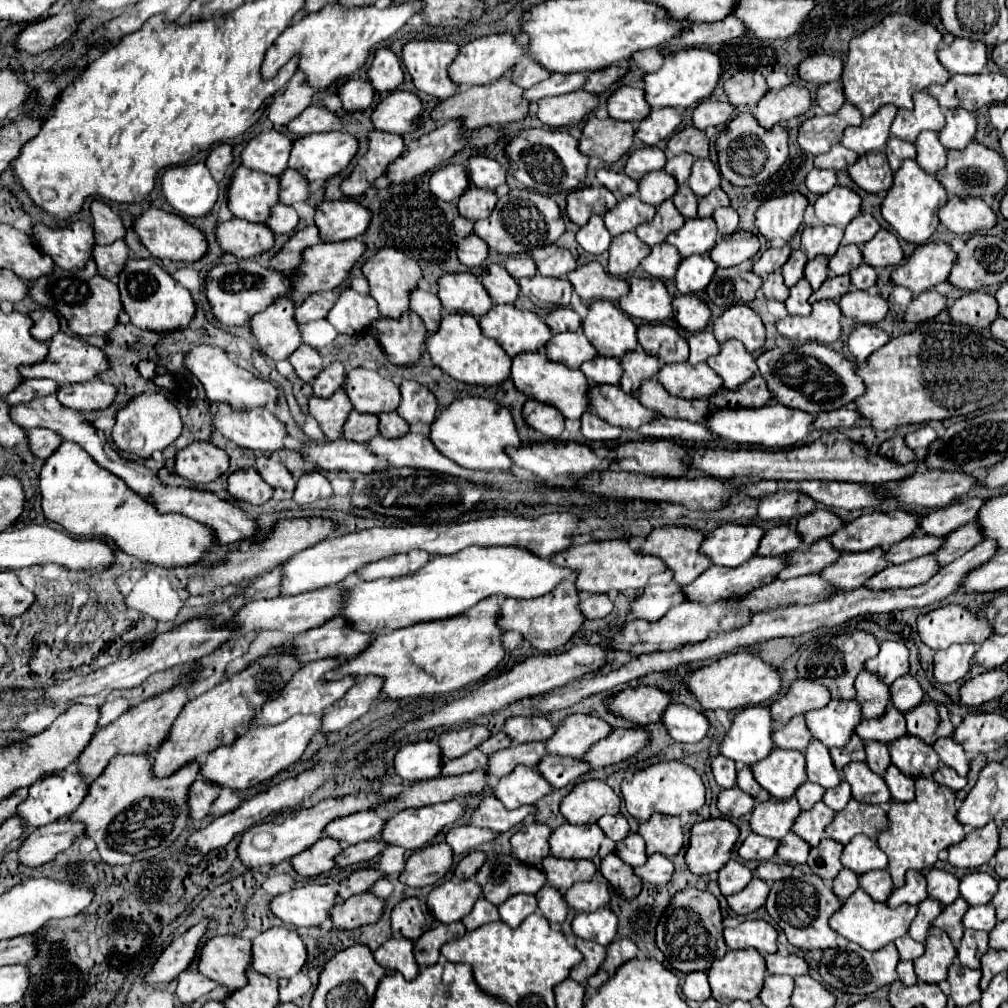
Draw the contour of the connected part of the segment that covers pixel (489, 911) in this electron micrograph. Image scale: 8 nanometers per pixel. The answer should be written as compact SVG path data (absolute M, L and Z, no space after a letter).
M478 898L472 912L462 922L464 922L466 930L476 930L476 928L480 928L484 924L490 924L490 922L496 922L496 920L500 920L498 908L494 904L488 904L488 900Z

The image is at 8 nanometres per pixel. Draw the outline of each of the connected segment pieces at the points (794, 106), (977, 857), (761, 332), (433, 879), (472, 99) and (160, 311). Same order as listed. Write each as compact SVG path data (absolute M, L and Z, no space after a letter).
M786 86L782 90L770 90L756 106L754 118L764 126L772 128L774 124L788 122L790 118L802 116L812 104L810 92L802 86Z
M986 824L970 832L962 842L948 848L948 862L956 868L980 868L1000 848L1000 834L996 824Z
M732 306L714 322L714 336L718 342L740 340L748 352L760 350L766 342L766 328L760 316L748 306Z
M430 844L416 850L400 874L400 882L406 886L422 888L436 884L452 868L452 848L448 844Z
M502 76L500 80L496 80L494 84L486 84L486 86L472 86L466 90L460 90L458 94L454 94L450 100L444 100L434 112L432 118L438 120L438 124L444 124L448 120L456 120L460 118L464 128L482 128L482 126L498 126L498 124L508 124L514 120L524 120L528 116L530 110L530 102L522 98L524 90L516 84L512 84L510 76Z
M128 260L126 268L118 276L118 286L124 310L136 328L154 332L182 330L192 322L196 314L196 304L190 292L152 260Z

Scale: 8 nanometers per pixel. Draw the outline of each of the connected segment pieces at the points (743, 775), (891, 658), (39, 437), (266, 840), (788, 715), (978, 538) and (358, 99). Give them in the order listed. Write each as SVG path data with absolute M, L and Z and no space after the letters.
M742 766L738 770L738 788L742 788L746 794L750 794L756 800L756 804L766 802L770 798L768 792L764 792L764 788L760 788L760 784L756 784L750 766Z
M886 640L880 644L880 654L866 662L866 670L880 676L882 682L892 684L910 670L910 652L902 642Z
M36 428L36 430L28 430L28 444L36 458L46 460L62 444L62 438L52 430Z
M362 790L358 794L348 794L348 796L342 796L342 798L322 800L308 810L292 810L292 812L286 810L286 812L274 816L270 822L252 826L250 830L244 832L244 836L240 840L240 846L238 846L240 860L248 868L260 868L264 864L280 864L282 860L290 860L298 852L304 852L306 848L316 844L322 838L322 832L324 832L326 824L330 824L332 820L344 818L344 816L350 816L350 814L362 812L362 810L376 810L376 808L384 806L388 800L390 800L390 796L382 796L374 790L368 790L368 792Z
M798 680L790 686L790 690L784 696L772 702L770 712L776 722L790 722L798 714L824 708L828 700L830 700L828 688L810 680Z
M966 524L944 536L944 544L934 552L940 566L950 564L952 560L964 556L968 550L972 550L978 542L982 542L982 534L978 524Z
M350 78L338 88L338 96L344 108L350 112L368 110L374 102L374 94L376 90L368 84L368 80L360 80L360 78Z

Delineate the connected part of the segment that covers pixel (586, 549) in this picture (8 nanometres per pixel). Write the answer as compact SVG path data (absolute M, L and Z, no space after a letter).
M606 540L606 542L588 542L580 546L570 546L564 552L550 556L550 562L574 570L576 588L580 592L598 592L598 594L606 594L608 590L616 590L616 592L640 590L652 574L666 570L660 558L636 554L628 546L628 540Z

